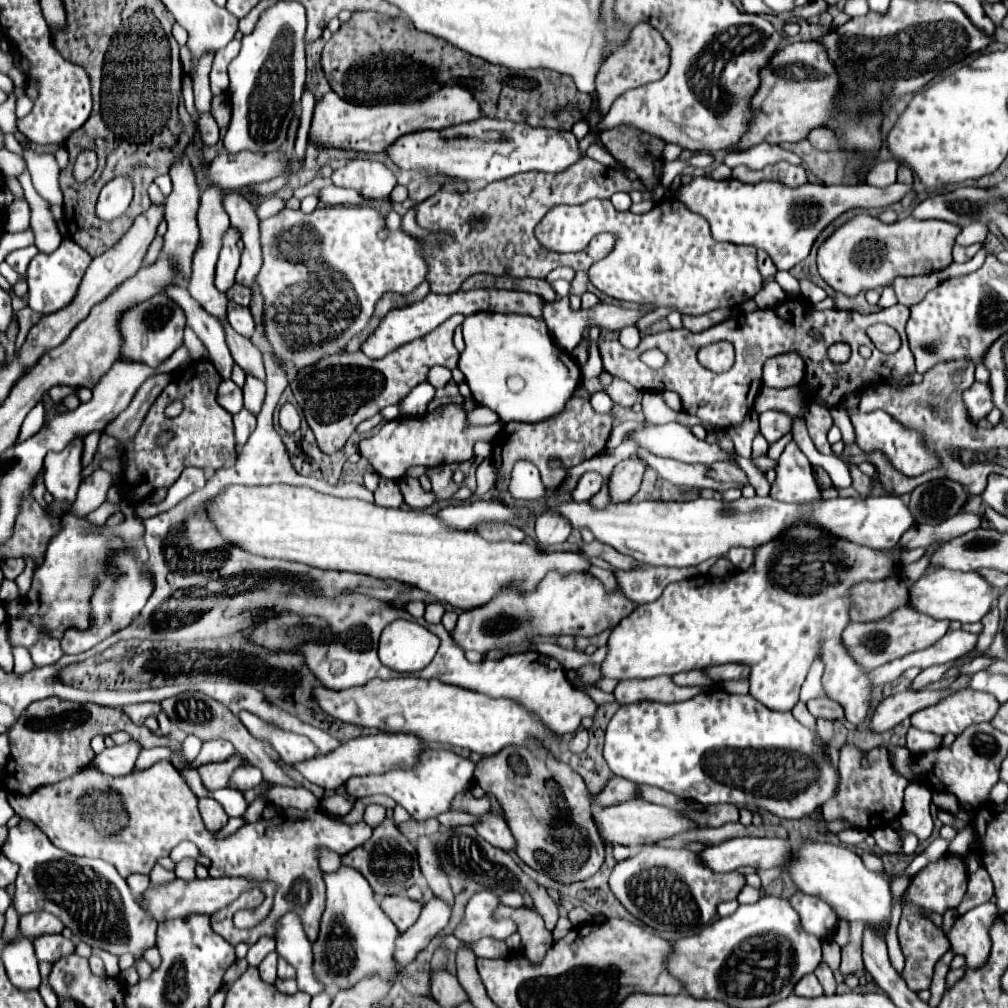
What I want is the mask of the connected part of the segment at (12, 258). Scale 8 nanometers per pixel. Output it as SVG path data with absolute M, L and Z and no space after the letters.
M32 246L32 250L14 250L12 254L8 254L6 262L20 274L20 276L26 276L26 268L28 268L28 262L38 254L38 248Z

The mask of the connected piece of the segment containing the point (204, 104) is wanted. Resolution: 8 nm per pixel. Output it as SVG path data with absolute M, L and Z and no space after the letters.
M212 54L204 56L196 68L196 78L194 78L194 100L196 100L196 112L202 114L210 114L210 106L212 106L212 92L210 92L210 82L208 82L208 74L210 74L210 66L212 66Z

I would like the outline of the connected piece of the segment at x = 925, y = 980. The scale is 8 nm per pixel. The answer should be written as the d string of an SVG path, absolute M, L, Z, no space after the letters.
M944 856L936 862L930 862L926 868L922 868L908 884L904 896L902 896L902 918L898 924L898 938L900 946L906 956L906 968L904 968L904 980L910 990L918 992L922 988L930 986L932 974L934 974L934 964L944 956L944 952L950 948L948 938L940 928L932 922L928 916L930 912L934 914L944 914L946 910L956 910L966 894L966 884L968 884L968 870L966 870L966 860L956 856Z

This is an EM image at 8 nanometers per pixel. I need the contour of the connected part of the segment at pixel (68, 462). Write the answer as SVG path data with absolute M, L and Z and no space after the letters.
M82 440L78 444L70 444L62 452L50 452L44 458L44 486L56 500L70 500L80 486L80 464L82 458Z

